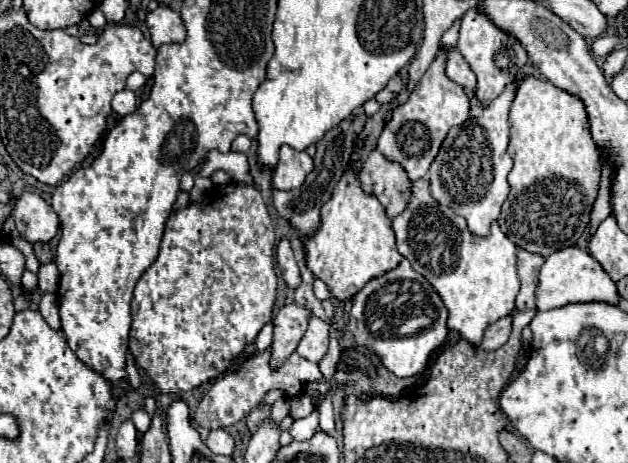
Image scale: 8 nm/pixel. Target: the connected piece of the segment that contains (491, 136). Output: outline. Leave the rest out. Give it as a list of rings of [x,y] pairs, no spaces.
[[[526,64],[518,70],[516,80],[512,80],[504,88],[504,92],[484,108],[480,118],[470,118],[462,126],[452,128],[430,166],[432,196],[436,198],[436,202],[452,206],[456,214],[464,216],[470,232],[476,236],[488,236],[490,224],[498,220],[500,208],[510,192],[508,172],[512,170],[512,158],[508,154],[508,112],[516,96],[518,84],[526,76],[536,76],[536,68],[532,64]]]

